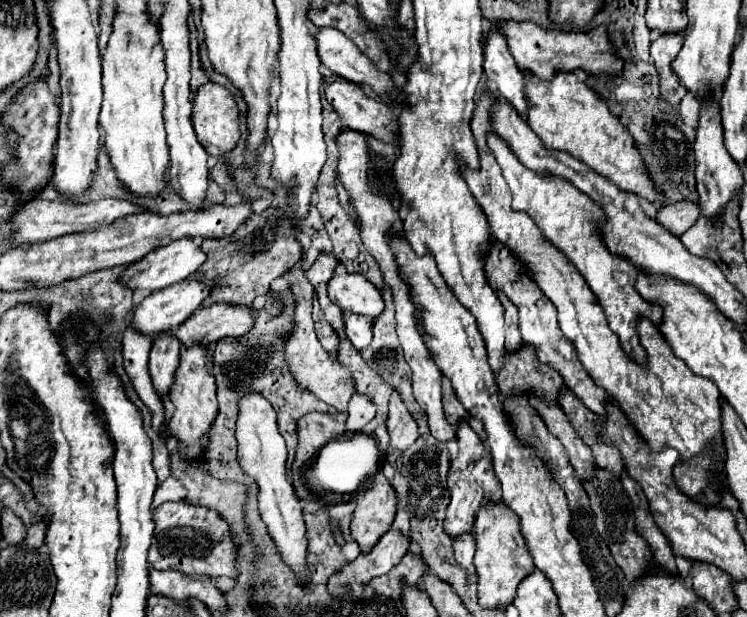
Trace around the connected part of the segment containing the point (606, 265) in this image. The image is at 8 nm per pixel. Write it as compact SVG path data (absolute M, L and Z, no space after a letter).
M489 135L489 147L503 171L507 185L511 187L513 209L525 211L535 221L535 225L543 231L543 235L555 247L559 247L567 255L567 259L575 263L575 267L579 269L579 273L595 293L597 301L605 309L609 327L619 335L621 347L629 353L629 357L633 357L639 363L645 363L645 349L641 347L639 335L635 331L637 317L639 313L643 313L655 325L659 325L657 319L661 317L661 309L657 309L657 305L643 301L643 297L639 297L639 293L635 291L635 277L645 271L631 265L629 261L623 261L623 257L611 257L611 253L603 249L603 241L599 241L599 233L595 233L595 225L591 221L591 217L599 217L599 213L595 213L595 205L591 205L591 201L587 201L583 193L575 193L575 189L571 189L567 181L555 181L553 177L539 177L531 173L511 153L507 143L497 135Z

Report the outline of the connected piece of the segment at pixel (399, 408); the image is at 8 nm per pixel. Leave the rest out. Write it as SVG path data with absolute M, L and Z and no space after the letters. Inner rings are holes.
M393 391L391 399L389 399L387 431L389 431L389 437L391 437L391 447L397 449L397 451L405 451L419 437L417 423L413 419L413 415L409 413L409 409L405 407L399 391Z

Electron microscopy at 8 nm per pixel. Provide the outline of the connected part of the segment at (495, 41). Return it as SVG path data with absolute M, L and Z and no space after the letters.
M491 27L489 39L485 43L485 63L483 63L487 81L501 93L501 97L515 107L515 111L527 115L527 95L525 95L525 75L515 65L505 37Z

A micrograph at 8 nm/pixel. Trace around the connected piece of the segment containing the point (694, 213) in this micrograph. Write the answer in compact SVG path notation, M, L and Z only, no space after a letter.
M677 201L677 203L669 203L665 209L657 213L657 223L663 225L673 235L681 235L697 221L699 215L701 215L699 203Z

